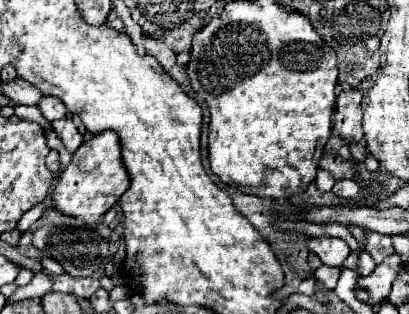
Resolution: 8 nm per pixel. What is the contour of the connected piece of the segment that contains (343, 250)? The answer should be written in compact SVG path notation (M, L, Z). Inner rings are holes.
M315 237L309 243L309 251L315 251L325 265L341 267L343 261L351 255L349 245L337 237Z

